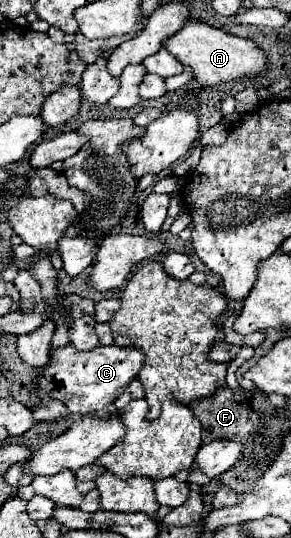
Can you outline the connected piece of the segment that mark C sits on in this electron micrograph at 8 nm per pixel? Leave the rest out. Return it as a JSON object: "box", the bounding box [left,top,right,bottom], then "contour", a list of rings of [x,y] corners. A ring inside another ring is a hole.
{"box":[38,346,144,416],"contour":[[[62,346],[50,358],[50,364],[40,372],[38,386],[42,390],[52,390],[52,398],[62,400],[68,406],[70,414],[88,416],[110,406],[118,396],[122,396],[142,366],[144,354],[138,348],[98,346],[90,352],[80,352],[74,346]]]}

